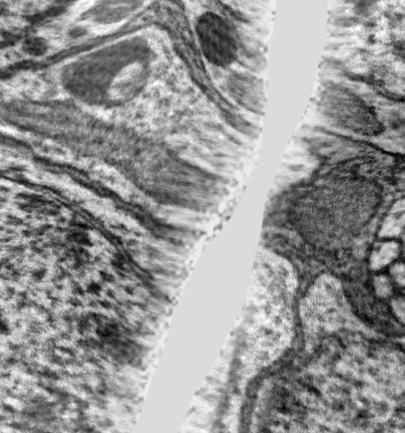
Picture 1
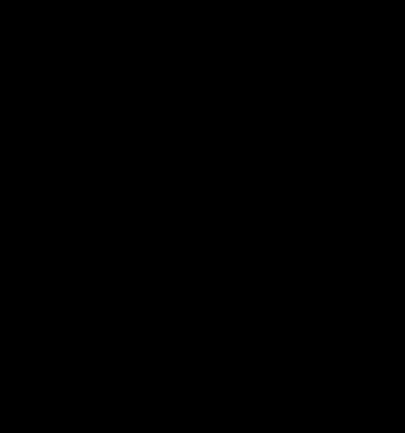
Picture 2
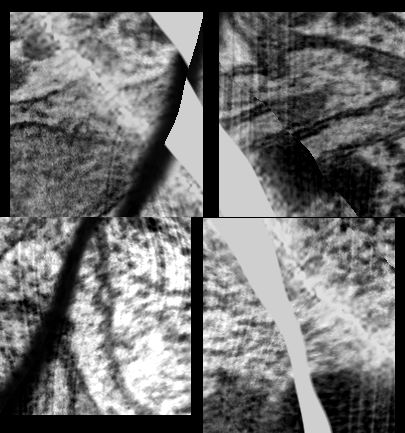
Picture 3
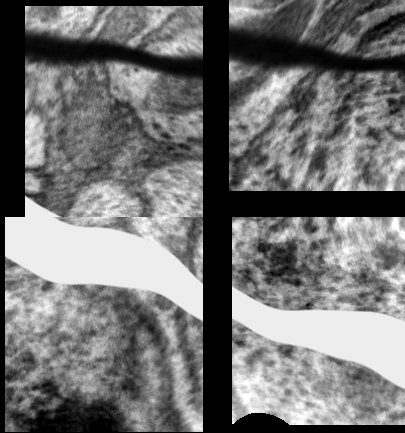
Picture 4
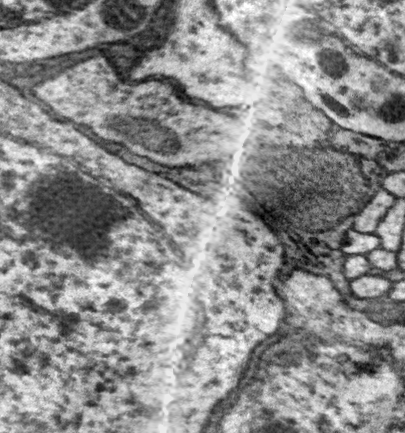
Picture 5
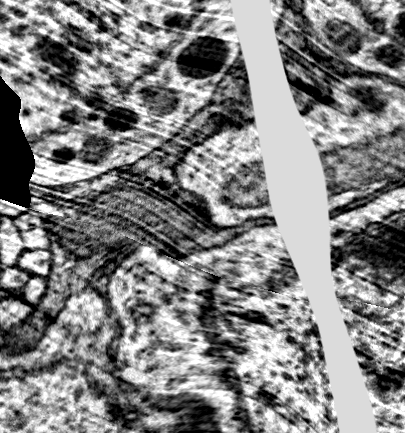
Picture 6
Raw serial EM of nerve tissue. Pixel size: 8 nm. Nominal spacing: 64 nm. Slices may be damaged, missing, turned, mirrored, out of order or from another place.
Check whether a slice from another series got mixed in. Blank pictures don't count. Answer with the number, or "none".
none

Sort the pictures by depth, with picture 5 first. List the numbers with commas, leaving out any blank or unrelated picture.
5, 3, 6, 1, 4

